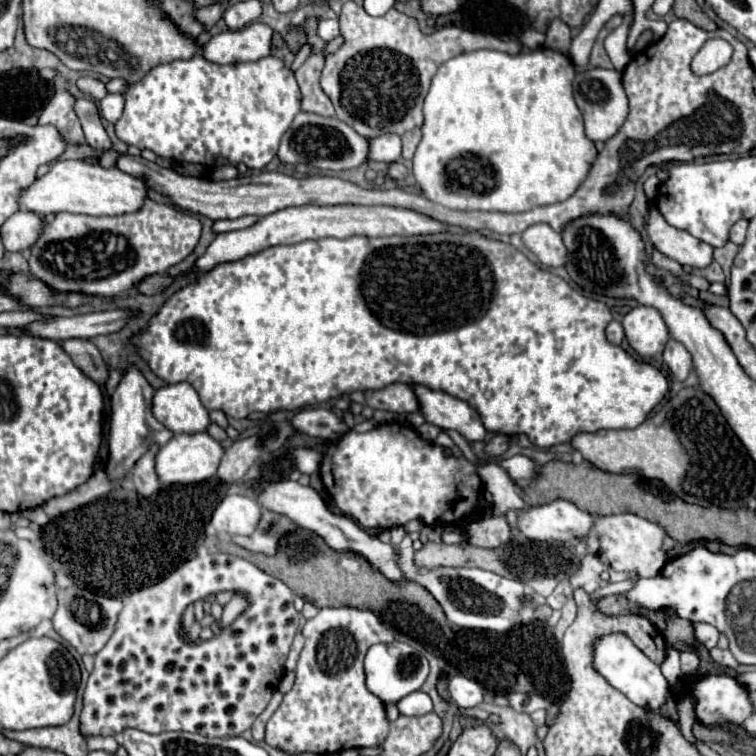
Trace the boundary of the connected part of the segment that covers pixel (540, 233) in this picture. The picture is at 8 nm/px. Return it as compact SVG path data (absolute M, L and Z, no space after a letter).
M530 225L522 233L522 241L544 267L560 267L566 263L566 247L562 243L562 237L550 225Z

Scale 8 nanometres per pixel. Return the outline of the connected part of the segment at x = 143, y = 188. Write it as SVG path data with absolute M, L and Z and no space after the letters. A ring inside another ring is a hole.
M54 161L46 173L47 165L42 165L37 171L37 177L22 195L18 195L18 205L36 215L52 215L60 211L68 213L84 213L84 215L122 215L138 211L146 199L148 185L122 173L120 169L104 169L100 165L90 165L86 161Z

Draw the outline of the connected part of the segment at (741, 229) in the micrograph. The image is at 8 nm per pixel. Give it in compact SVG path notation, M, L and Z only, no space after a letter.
M740 219L738 223L734 223L734 227L730 229L730 241L736 243L736 245L742 245L744 243L744 237L746 237L746 229L748 229L748 221L746 219Z

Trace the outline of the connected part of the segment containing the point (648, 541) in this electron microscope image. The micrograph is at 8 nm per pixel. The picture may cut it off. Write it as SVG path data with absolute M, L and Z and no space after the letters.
M620 513L620 515L604 515L594 519L594 527L590 535L586 535L588 553L598 557L604 565L624 571L624 573L638 573L640 577L654 577L662 571L666 563L666 553L662 551L664 529L644 517L634 513Z

